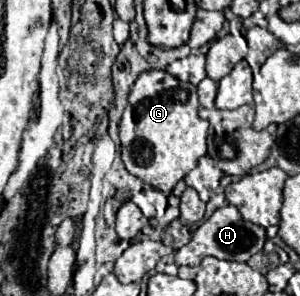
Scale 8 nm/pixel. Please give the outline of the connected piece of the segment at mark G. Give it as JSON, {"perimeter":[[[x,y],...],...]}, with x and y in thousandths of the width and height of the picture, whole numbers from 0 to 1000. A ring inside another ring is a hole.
{"perimeter":[[[537,233],[470,247],[430,314],[430,348],[397,416],[403,537],[423,578],[550,659],[570,659],[583,618],[690,517],[697,416],[663,402],[657,382],[663,341],[650,287],[610,280]]]}

